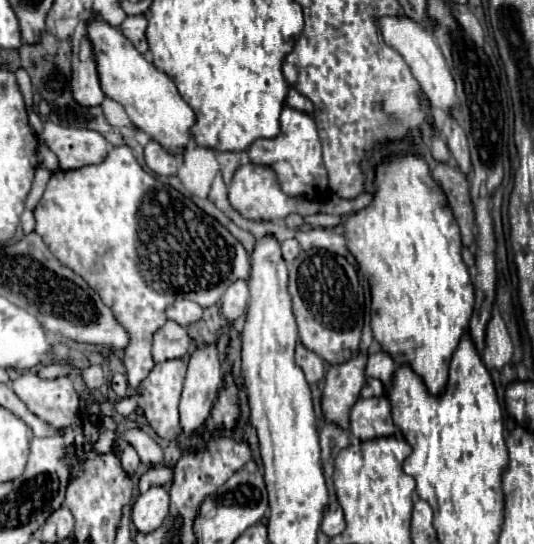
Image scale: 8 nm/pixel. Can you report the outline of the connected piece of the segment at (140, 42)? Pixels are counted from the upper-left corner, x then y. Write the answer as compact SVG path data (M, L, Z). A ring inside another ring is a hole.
M127 16L125 22L121 24L121 34L141 52L147 52L147 38L145 38L145 30L147 30L147 18L145 16Z

